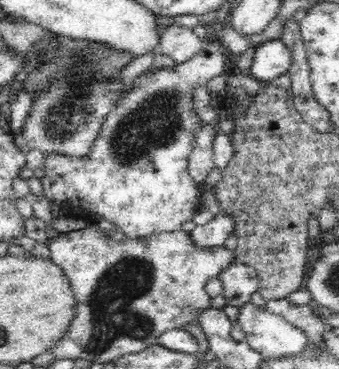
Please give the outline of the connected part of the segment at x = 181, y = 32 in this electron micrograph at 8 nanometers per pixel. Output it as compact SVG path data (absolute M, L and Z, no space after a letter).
M165 25L161 38L162 52L175 61L174 65L186 64L203 50L205 43L192 28L175 25Z

